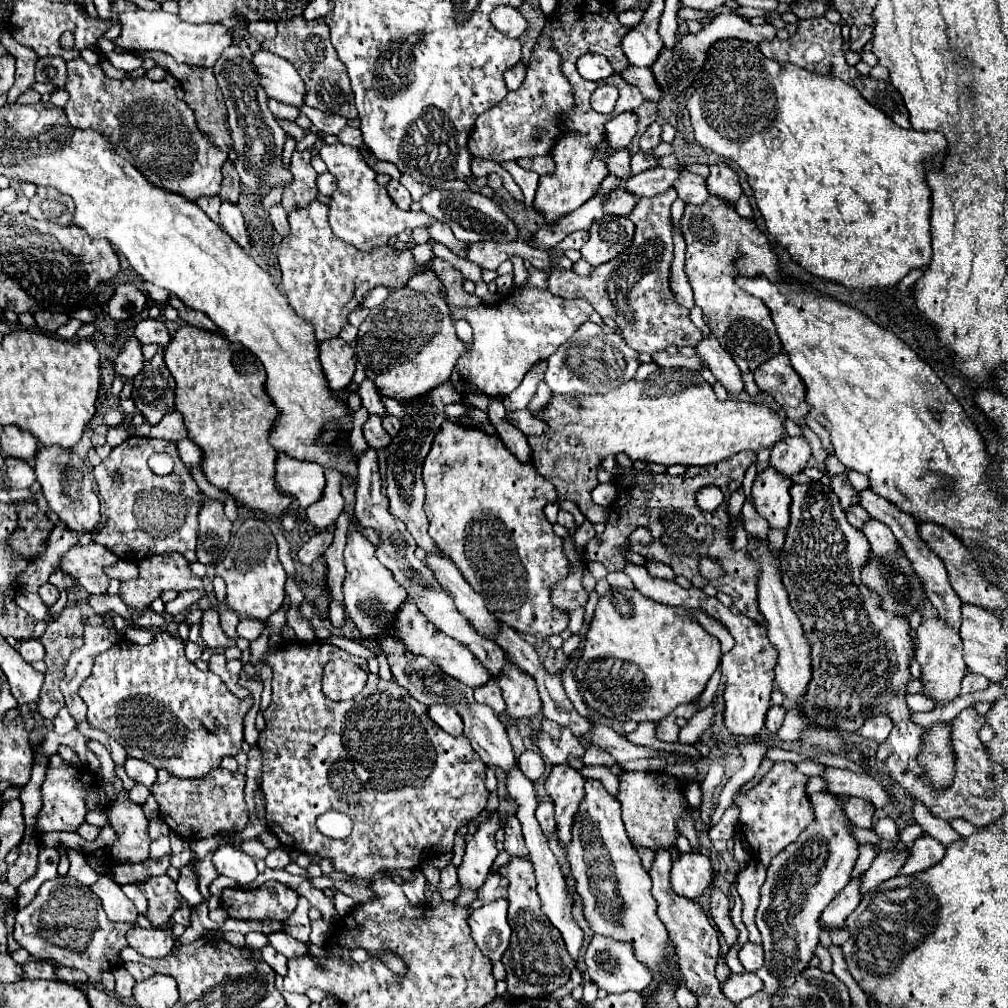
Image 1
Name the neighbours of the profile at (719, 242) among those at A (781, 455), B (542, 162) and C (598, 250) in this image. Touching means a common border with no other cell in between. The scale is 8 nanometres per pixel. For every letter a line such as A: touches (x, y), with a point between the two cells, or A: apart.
A: apart
B: apart
C: apart

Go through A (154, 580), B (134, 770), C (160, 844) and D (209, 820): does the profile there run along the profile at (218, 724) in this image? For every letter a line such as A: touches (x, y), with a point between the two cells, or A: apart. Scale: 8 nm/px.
A: apart
B: touches (144, 760)
C: apart
D: touches (195, 777)

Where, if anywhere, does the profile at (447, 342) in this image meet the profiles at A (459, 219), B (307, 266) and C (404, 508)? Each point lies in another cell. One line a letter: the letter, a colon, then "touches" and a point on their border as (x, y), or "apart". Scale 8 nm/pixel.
A: apart
B: touches (398, 288)
C: touches (426, 392)

